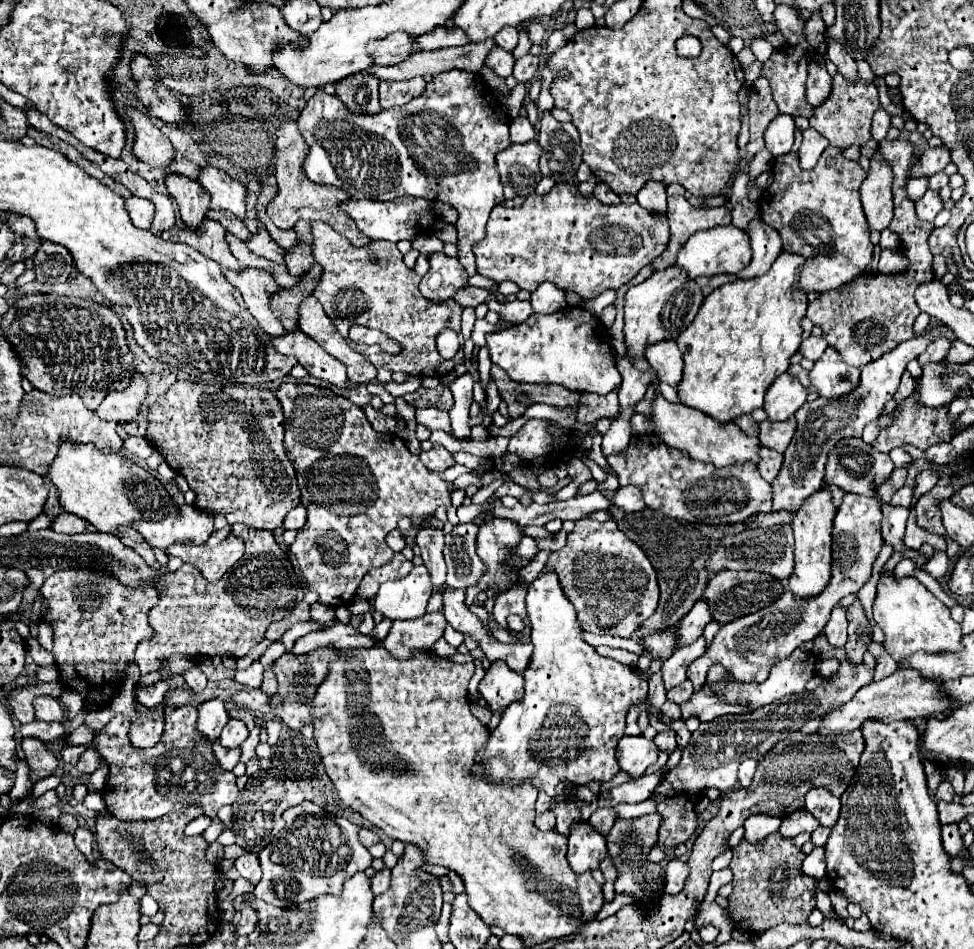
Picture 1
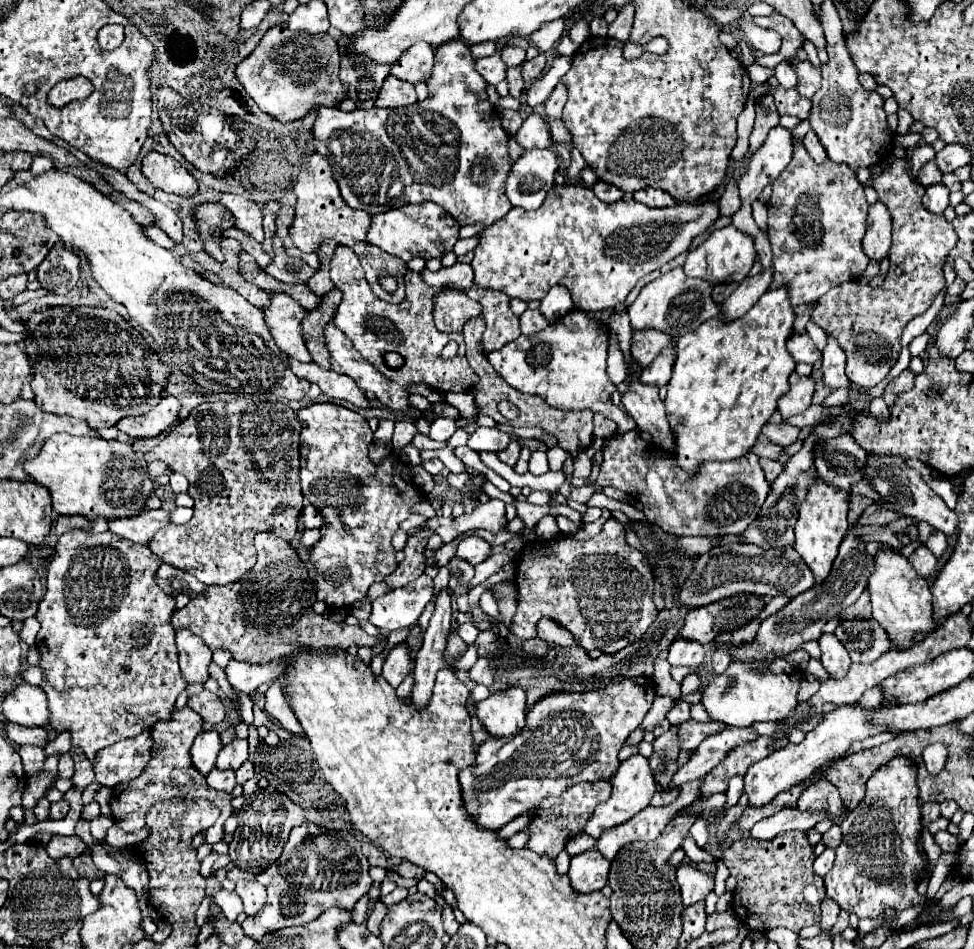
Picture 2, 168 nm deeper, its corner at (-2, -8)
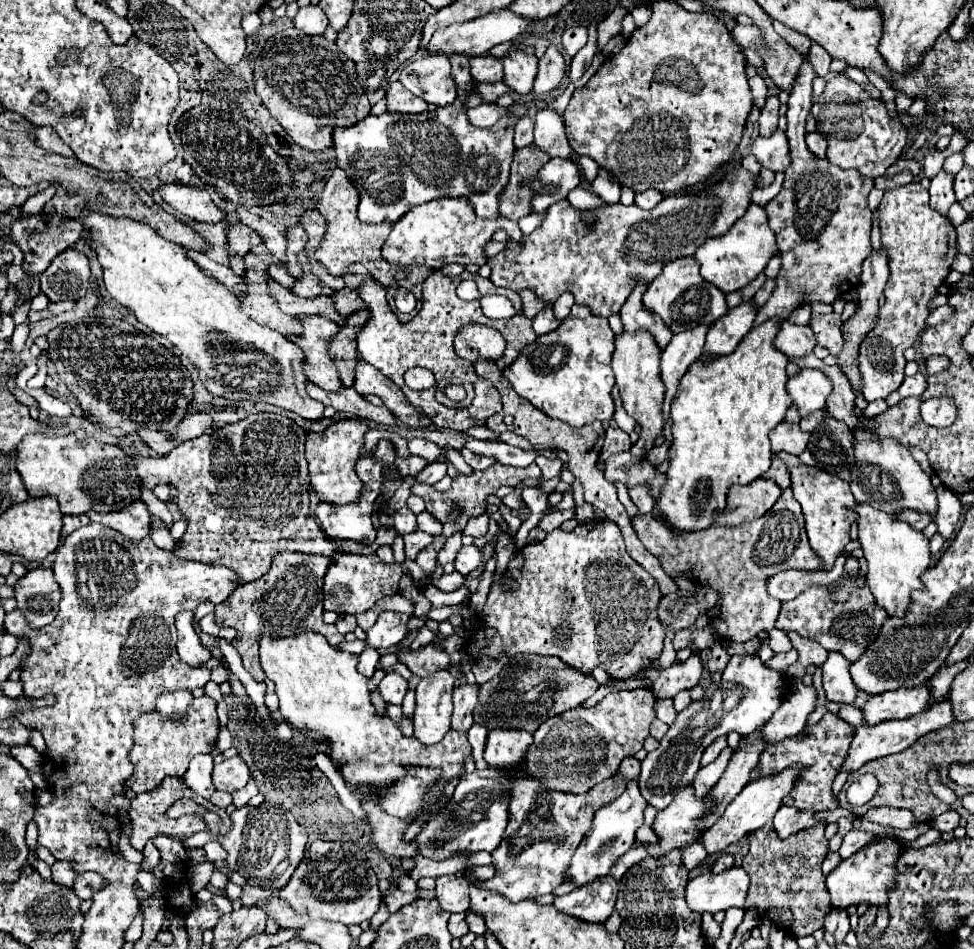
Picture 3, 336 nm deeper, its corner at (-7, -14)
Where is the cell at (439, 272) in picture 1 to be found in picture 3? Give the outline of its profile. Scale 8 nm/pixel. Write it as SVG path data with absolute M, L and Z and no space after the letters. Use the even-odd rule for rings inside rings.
M470 325L458 331L454 339L454 347L456 353L470 363L476 363L480 359L496 363L504 353L504 339L492 327Z

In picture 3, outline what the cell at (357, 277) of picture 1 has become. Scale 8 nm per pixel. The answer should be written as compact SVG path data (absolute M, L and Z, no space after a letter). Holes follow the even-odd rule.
M434 271L426 283L424 283L424 291L422 291L422 309L420 313L408 321L408 323L400 323L396 313L390 309L388 299L386 299L386 287L382 283L376 283L374 279L366 279L364 285L360 287L360 297L366 301L366 305L370 307L370 315L372 319L366 323L366 327L360 331L358 335L358 351L360 357L370 363L372 367L376 367L382 375L386 375L388 379L392 379L408 397L408 401L416 407L420 407L424 413L428 413L430 417L434 417L434 423L438 427L444 427L438 419L438 401L434 399L434 391L436 387L430 387L428 391L412 391L410 387L406 387L404 383L404 373L410 367L426 367L434 373L436 381L456 381L456 379L470 379L474 375L472 363L466 363L464 359L460 359L454 351L454 337L456 333L470 323L480 323L480 325L488 325L488 327L496 327L500 331L500 335L506 339L506 351L502 355L502 359L498 361L498 367L510 367L514 363L514 359L518 357L518 353L522 351L522 347L526 347L528 343L534 343L536 333L532 331L532 321L520 311L522 303L518 293L510 291L510 289L500 289L496 287L490 279L484 279L480 275L472 275L468 271L464 271L458 277L450 277L442 271ZM462 279L474 279L478 285L480 295L508 295L508 299L512 301L512 305L518 309L518 313L512 319L506 321L498 321L498 319L488 319L482 309L480 309L480 301L462 301L456 297L456 287Z

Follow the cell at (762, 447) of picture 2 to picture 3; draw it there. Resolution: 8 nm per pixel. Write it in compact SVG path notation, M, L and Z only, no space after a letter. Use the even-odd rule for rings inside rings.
M778 455L788 467L792 475L792 491L794 499L802 505L802 513L806 519L806 533L812 549L824 559L824 567L832 569L838 553L850 541L850 525L854 523L854 513L850 507L856 503L850 491L850 485L840 477L834 477L822 469L804 465L794 455Z

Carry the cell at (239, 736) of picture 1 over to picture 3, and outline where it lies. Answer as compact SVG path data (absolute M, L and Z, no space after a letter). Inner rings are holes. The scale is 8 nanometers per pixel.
M240 757L224 759L222 763L214 765L214 771L212 771L214 787L226 793L234 793L242 789L248 783L248 779L250 779L250 771Z

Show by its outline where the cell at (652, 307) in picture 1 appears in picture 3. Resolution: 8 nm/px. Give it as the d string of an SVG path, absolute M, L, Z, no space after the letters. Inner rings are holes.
M680 257L664 265L658 279L654 279L642 297L644 305L662 317L662 321L670 327L672 333L682 333L694 329L698 325L710 325L722 315L726 315L726 299L724 293L718 291L712 283L706 283L700 275L700 265L694 257Z

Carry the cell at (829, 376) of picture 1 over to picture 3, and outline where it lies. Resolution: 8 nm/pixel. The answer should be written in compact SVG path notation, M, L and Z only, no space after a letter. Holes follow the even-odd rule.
M828 313L828 315L818 315L810 319L810 329L814 331L818 345L826 347L834 357L838 355L838 351L842 349L842 319L836 313Z

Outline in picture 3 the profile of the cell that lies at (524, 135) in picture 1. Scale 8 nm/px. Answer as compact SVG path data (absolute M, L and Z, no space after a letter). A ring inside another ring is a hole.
M554 109L538 111L534 119L534 145L538 145L550 157L572 159L572 149L564 129L564 117Z

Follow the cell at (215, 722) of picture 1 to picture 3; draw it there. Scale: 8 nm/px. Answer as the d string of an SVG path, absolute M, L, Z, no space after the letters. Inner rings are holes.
M196 755L192 761L190 761L190 767L188 771L184 773L184 783L186 787L190 787L194 793L202 795L204 799L210 799L212 793L216 791L214 785L210 783L210 773L212 773L212 755Z

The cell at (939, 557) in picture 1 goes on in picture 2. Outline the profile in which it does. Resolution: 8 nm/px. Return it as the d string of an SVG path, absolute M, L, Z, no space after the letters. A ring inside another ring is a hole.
M935 531L925 545L927 545L927 549L929 549L937 559L941 559L941 555L943 555L945 549L947 549L947 537L945 537L941 531Z

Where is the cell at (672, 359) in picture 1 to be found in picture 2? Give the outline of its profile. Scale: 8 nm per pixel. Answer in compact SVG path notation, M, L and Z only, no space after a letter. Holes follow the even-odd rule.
M633 331L633 343L631 343L631 353L635 361L641 367L647 367L657 355L661 355L667 347L671 345L671 337L661 331L645 331L645 333L635 333Z

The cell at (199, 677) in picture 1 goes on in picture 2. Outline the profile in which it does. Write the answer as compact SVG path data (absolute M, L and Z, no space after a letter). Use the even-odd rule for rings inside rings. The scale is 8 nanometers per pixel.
M179 629L175 641L177 641L183 679L189 685L205 683L209 679L207 667L211 663L211 651L205 647L205 643L197 635L189 633L189 629Z

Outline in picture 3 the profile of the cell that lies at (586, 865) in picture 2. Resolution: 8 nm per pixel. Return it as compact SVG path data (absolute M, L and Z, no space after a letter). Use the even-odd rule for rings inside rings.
M598 879L598 883L590 883L590 887L582 887L582 891L572 891L554 899L554 907L560 913L572 915L586 923L604 925L612 915L618 895L618 883L608 879Z

